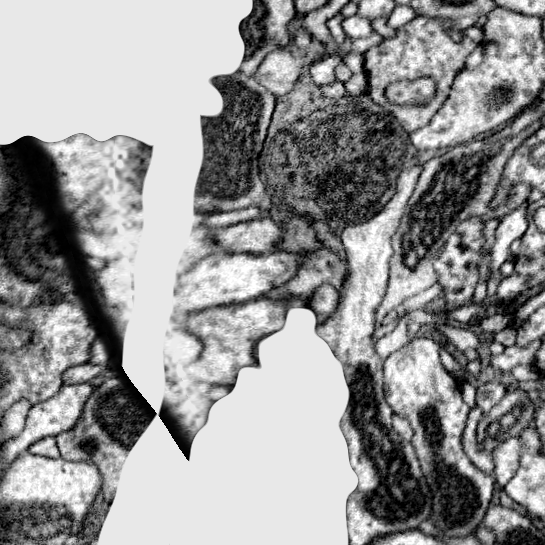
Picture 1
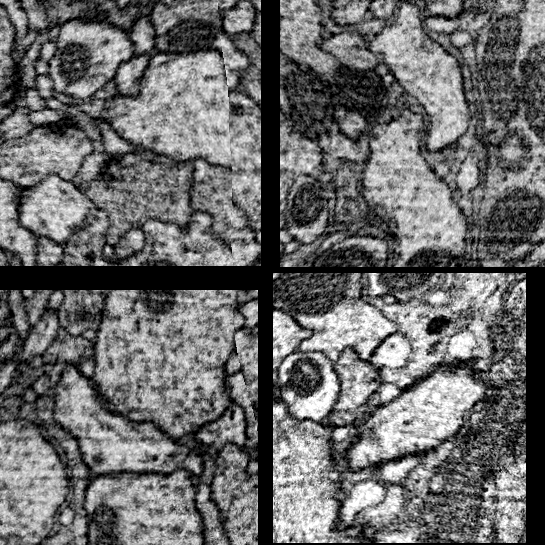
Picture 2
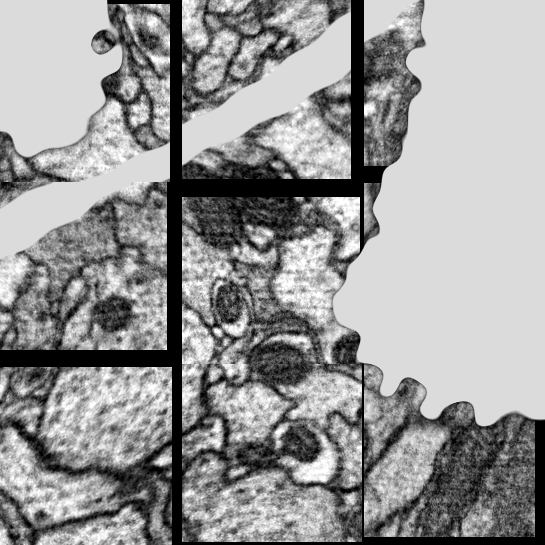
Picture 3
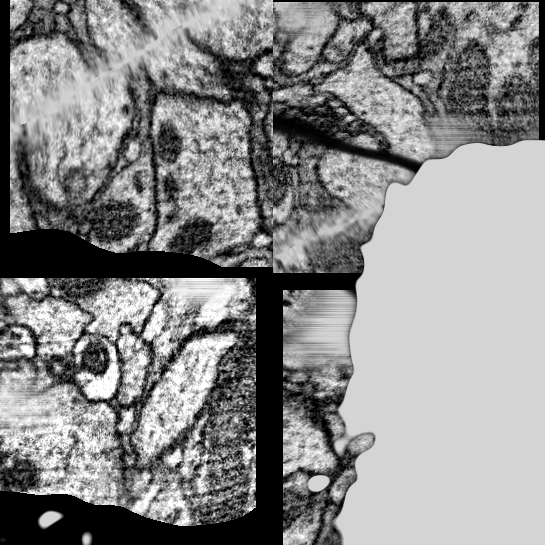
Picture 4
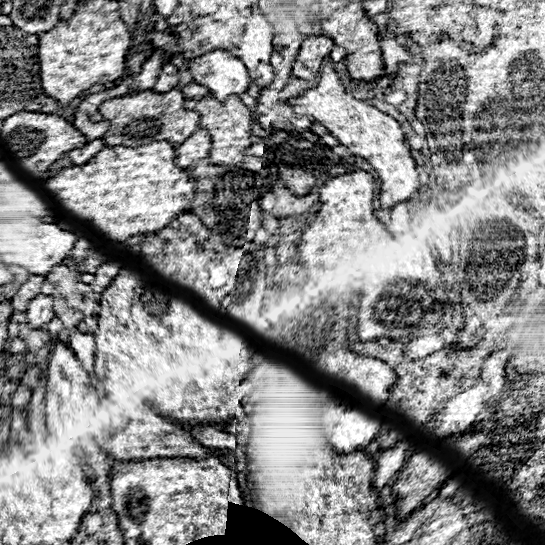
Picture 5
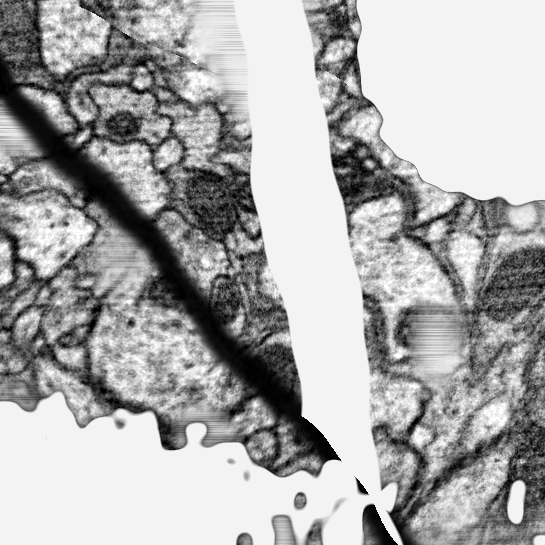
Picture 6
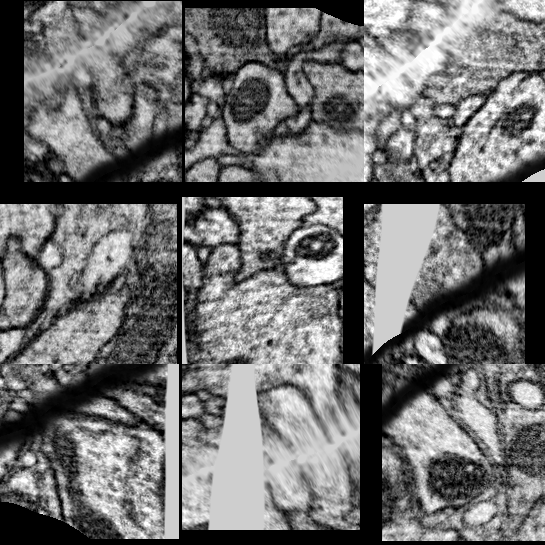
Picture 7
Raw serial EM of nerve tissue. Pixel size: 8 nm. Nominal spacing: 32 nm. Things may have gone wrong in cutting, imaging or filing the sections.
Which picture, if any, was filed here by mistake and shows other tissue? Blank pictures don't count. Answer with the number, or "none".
1

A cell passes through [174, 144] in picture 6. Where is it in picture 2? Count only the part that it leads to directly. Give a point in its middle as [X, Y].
[239, 20]

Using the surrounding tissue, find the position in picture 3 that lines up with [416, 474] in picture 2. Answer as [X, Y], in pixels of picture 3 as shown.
[406, 528]

